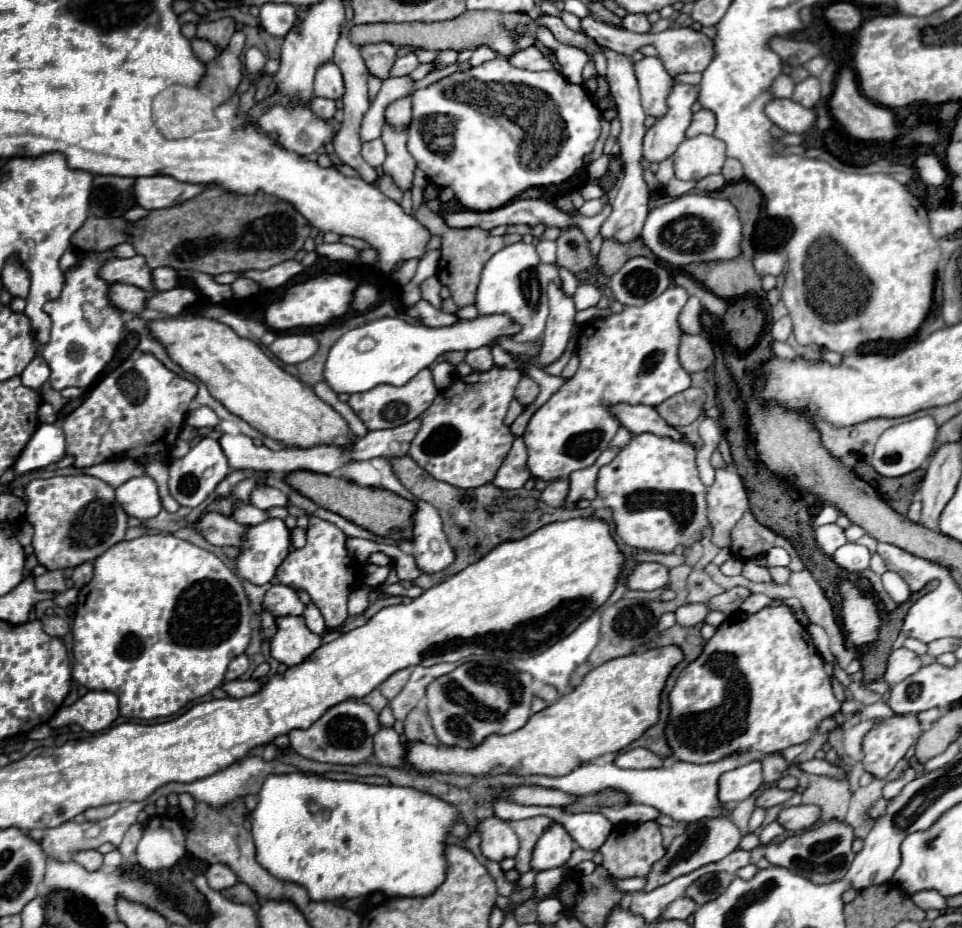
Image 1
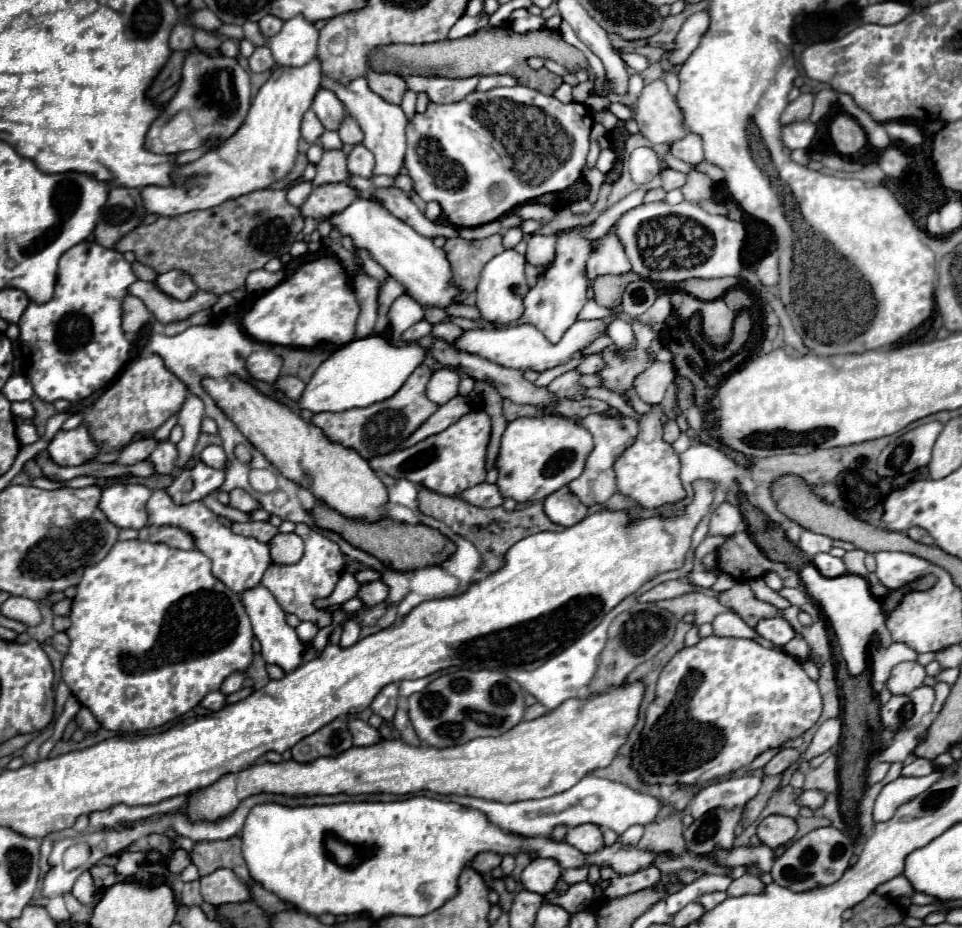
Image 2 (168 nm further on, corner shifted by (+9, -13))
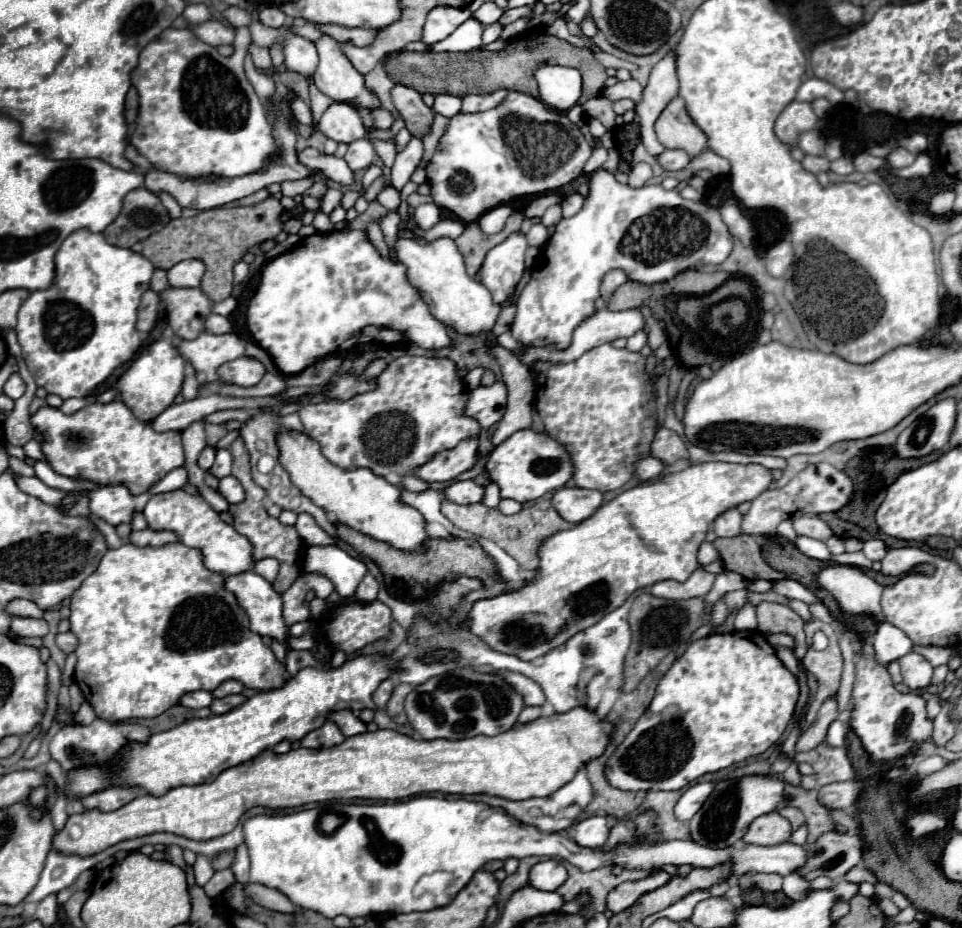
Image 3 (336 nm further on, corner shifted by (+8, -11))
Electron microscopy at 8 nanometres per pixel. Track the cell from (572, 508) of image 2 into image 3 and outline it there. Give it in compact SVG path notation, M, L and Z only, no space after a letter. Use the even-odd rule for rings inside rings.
M563 486L553 494L553 506L571 524L587 520L601 504L603 494L599 490L585 490L577 486Z

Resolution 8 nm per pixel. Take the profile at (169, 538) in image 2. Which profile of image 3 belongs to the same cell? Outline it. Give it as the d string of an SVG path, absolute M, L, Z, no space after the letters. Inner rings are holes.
M151 528L139 530L139 532L131 532L127 542L135 544L135 546L165 546L171 542L177 542L177 536L173 532L155 532Z

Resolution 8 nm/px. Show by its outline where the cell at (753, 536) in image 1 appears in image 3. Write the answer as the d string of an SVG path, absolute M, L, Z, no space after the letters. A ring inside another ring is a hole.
M735 536L735 538L715 538L713 546L725 560L725 568L741 574L747 580L783 580L785 574L773 570L761 554L759 540L755 536Z

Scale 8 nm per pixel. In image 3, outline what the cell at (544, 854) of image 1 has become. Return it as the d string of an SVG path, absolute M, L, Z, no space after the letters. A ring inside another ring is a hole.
M545 860L539 862L537 866L533 866L531 874L529 874L529 884L535 886L537 890L557 890L563 882L567 880L567 870L563 866L561 860Z

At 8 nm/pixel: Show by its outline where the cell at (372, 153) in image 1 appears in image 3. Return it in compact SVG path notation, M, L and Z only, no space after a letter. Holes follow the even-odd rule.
M367 138L351 142L347 148L347 154L345 154L345 162L349 164L349 168L353 172L369 168L373 164L373 158L375 158L375 148L371 146L371 142Z

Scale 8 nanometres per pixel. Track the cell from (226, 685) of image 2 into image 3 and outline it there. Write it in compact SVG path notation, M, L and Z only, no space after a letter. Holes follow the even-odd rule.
M227 680L227 682L223 682L219 688L215 688L211 694L213 694L213 698L225 698L225 696L229 696L229 694L241 694L241 690L243 690L243 684L241 684L241 682L237 682L237 680Z

